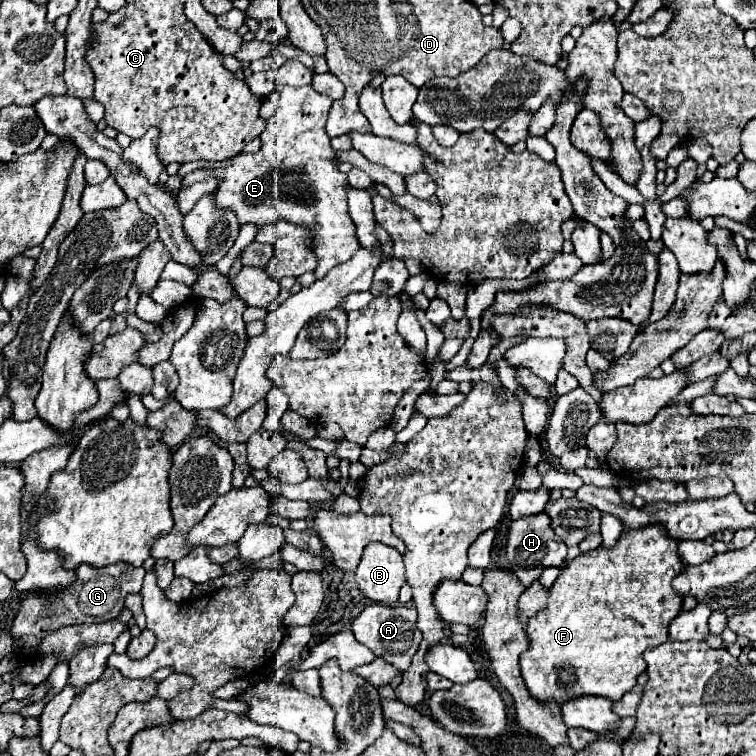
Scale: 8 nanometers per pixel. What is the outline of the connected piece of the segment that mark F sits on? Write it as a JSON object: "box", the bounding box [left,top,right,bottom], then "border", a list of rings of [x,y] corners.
{"box":[520,526,682,704],"border":[[[658,526],[646,530],[628,530],[618,540],[618,546],[578,554],[550,588],[546,610],[528,620],[526,632],[530,636],[528,650],[520,656],[522,678],[528,692],[538,702],[564,704],[580,696],[606,696],[618,700],[626,690],[636,686],[636,678],[646,670],[642,652],[656,648],[668,640],[668,624],[678,616],[682,598],[672,590],[672,578],[682,570],[678,558],[678,540],[670,538]]]}

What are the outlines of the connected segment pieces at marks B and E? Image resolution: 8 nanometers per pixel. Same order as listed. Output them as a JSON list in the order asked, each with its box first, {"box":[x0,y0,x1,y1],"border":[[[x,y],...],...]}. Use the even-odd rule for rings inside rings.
[{"box":[356,542,406,604],"border":[[[372,542],[370,546],[366,546],[356,568],[356,582],[372,602],[396,604],[398,590],[406,582],[402,554],[392,546]]]},{"box":[204,86,362,280],"border":[[[282,86],[277,87],[277,91],[280,104],[266,122],[262,148],[254,154],[230,158],[226,168],[216,166],[204,170],[220,180],[214,190],[216,208],[234,212],[240,226],[256,224],[260,228],[280,218],[304,226],[312,234],[312,254],[318,262],[312,272],[316,280],[322,280],[334,266],[350,260],[362,248],[346,204],[348,174],[340,172],[340,160],[324,130],[332,98],[316,92],[312,86]]]}]

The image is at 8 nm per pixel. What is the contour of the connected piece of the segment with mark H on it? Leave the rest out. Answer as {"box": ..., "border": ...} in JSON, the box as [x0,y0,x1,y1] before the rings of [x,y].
{"box":[506,512,566,588],"border":[[[546,512],[532,514],[530,518],[522,518],[510,524],[508,544],[506,544],[506,564],[510,572],[516,572],[518,580],[528,588],[546,566],[560,566],[566,558],[566,544],[554,534],[550,516]]]}

